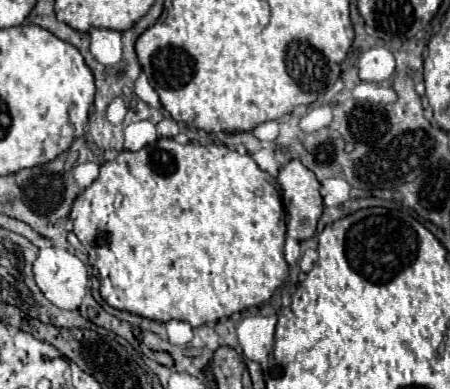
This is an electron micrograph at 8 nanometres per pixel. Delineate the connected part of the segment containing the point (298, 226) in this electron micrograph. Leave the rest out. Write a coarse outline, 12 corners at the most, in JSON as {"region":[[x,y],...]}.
{"region":[[300,160],[280,168],[288,236],[312,238],[320,182]]}

